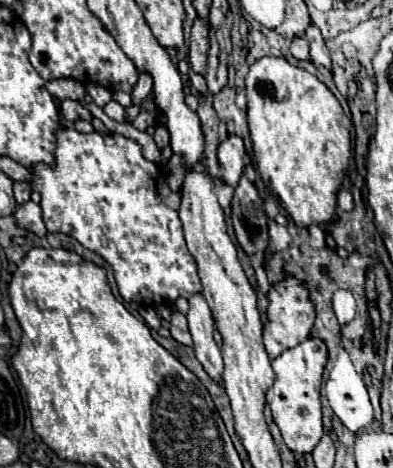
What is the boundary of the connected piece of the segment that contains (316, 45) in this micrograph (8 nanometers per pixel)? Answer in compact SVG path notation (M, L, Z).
M311 25L307 29L307 35L305 37L307 37L309 45L311 45L311 63L315 67L325 67L327 71L331 71L331 55L329 55L329 51L325 47L325 41L321 37L321 31L315 25Z

